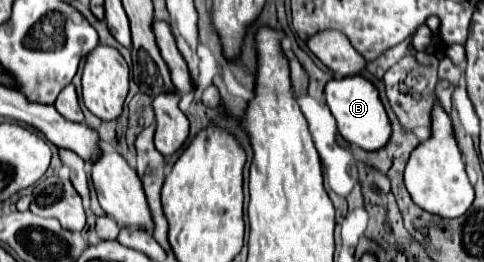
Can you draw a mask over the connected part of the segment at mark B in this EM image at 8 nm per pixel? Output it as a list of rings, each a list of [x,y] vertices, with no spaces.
[[[352,75],[352,77],[330,79],[324,87],[324,97],[338,123],[338,133],[350,145],[362,147],[366,151],[376,151],[386,143],[386,139],[390,139],[390,121],[378,97],[378,89],[364,77]]]

